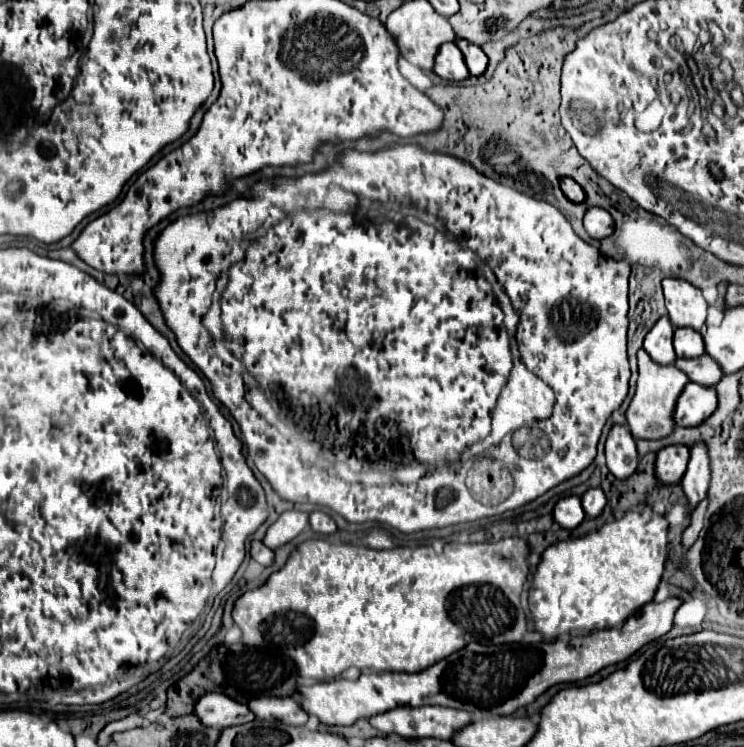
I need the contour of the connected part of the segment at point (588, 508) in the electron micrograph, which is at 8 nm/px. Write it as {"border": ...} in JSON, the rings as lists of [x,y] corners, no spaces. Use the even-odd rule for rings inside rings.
{"border":[[[589,489],[581,497],[581,501],[583,501],[583,509],[589,517],[599,517],[605,507],[605,493],[603,493],[603,489]]]}

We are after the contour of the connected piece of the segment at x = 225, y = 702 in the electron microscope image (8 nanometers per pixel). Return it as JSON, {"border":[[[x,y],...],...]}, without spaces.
{"border":[[[207,693],[195,705],[197,717],[201,717],[203,725],[211,725],[217,729],[227,729],[233,725],[243,725],[255,719],[251,709],[223,693]]]}

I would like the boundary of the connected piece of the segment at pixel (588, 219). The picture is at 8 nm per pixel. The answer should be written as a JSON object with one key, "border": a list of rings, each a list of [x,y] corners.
{"border":[[[597,207],[587,209],[583,223],[589,237],[593,239],[605,239],[613,233],[613,219],[605,209],[597,209]]]}

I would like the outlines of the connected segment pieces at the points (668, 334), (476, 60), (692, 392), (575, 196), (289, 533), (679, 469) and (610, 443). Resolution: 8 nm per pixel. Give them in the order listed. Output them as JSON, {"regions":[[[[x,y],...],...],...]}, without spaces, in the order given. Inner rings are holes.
{"regions":[[[[661,317],[653,325],[653,329],[647,333],[643,347],[653,357],[653,361],[667,365],[667,363],[673,363],[677,359],[671,339],[673,339],[673,325],[671,325],[669,317]]],[[[457,39],[457,45],[463,49],[463,53],[465,53],[465,63],[467,63],[467,69],[469,69],[469,73],[473,75],[473,77],[479,77],[479,75],[483,75],[485,73],[485,69],[487,69],[487,55],[483,53],[483,49],[481,47],[477,47],[477,45],[473,45],[473,43],[469,43],[469,41],[461,41],[461,39]]],[[[687,383],[677,399],[677,407],[673,413],[675,425],[681,427],[697,427],[701,425],[717,407],[715,389],[705,389],[697,383]]],[[[561,179],[561,191],[567,195],[569,201],[573,203],[583,203],[585,201],[585,191],[573,181],[573,179]]],[[[285,511],[267,531],[263,543],[269,549],[277,549],[291,539],[295,539],[309,525],[309,513],[303,511]]],[[[669,445],[657,453],[657,477],[661,483],[679,483],[689,463],[689,447]]],[[[613,425],[605,443],[607,467],[617,479],[627,479],[633,475],[639,463],[635,439],[625,425]]]]}

